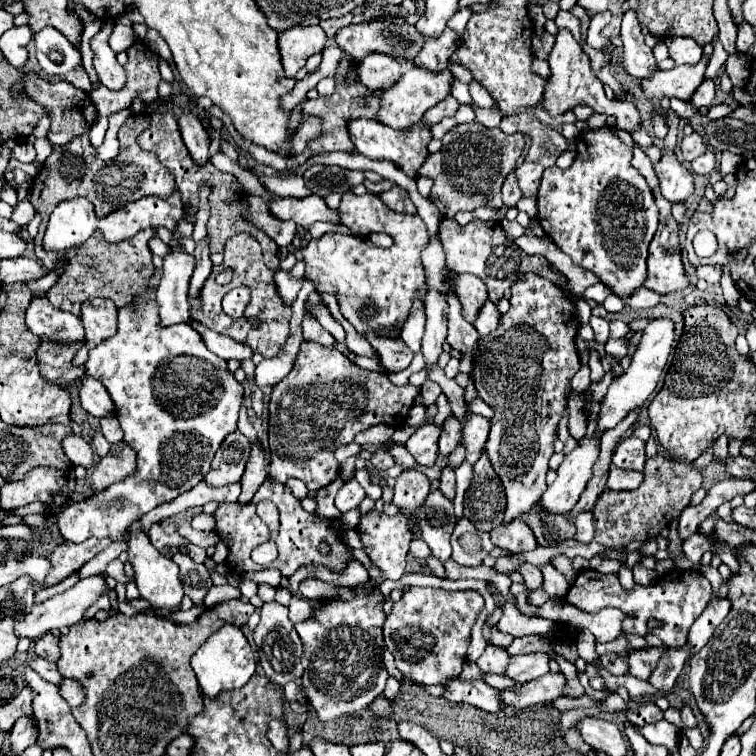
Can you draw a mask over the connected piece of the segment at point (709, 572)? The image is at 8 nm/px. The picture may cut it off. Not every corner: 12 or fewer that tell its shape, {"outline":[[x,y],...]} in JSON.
{"outline":[[699,566],[717,592],[721,586],[719,570],[713,566]]}

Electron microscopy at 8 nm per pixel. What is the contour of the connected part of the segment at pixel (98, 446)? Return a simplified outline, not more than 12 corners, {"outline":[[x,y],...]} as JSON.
{"outline":[[101,430],[93,432],[93,448],[101,458],[109,452],[109,442]]}

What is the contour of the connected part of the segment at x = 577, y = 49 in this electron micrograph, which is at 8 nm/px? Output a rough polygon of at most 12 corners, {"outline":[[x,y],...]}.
{"outline":[[569,30],[549,54],[541,106],[549,116],[575,106],[641,126],[631,102],[611,102]]}

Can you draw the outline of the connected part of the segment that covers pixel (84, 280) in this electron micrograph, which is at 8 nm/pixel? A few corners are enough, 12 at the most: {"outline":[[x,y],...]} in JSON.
{"outline":[[97,230],[67,256],[47,298],[79,316],[89,298],[119,308],[147,290],[147,240],[105,244]]}

